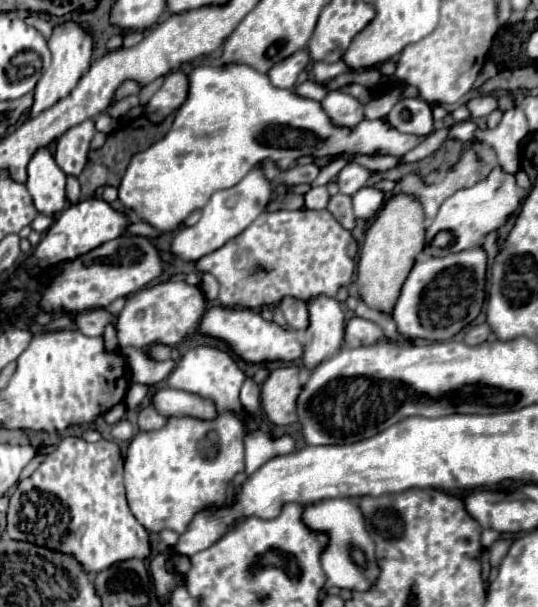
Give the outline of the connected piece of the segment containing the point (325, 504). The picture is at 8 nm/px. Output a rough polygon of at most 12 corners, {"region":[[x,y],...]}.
{"region":[[349,497],[307,505],[301,519],[329,537],[325,587],[367,591],[375,543]]}

